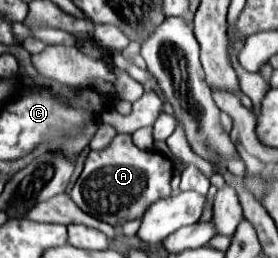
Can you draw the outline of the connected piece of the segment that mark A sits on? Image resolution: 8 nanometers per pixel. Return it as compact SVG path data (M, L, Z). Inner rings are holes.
M116 135L104 151L90 151L70 197L88 215L118 227L126 221L138 219L158 199L170 197L170 179L174 163L160 151L144 151L132 143L130 135Z

